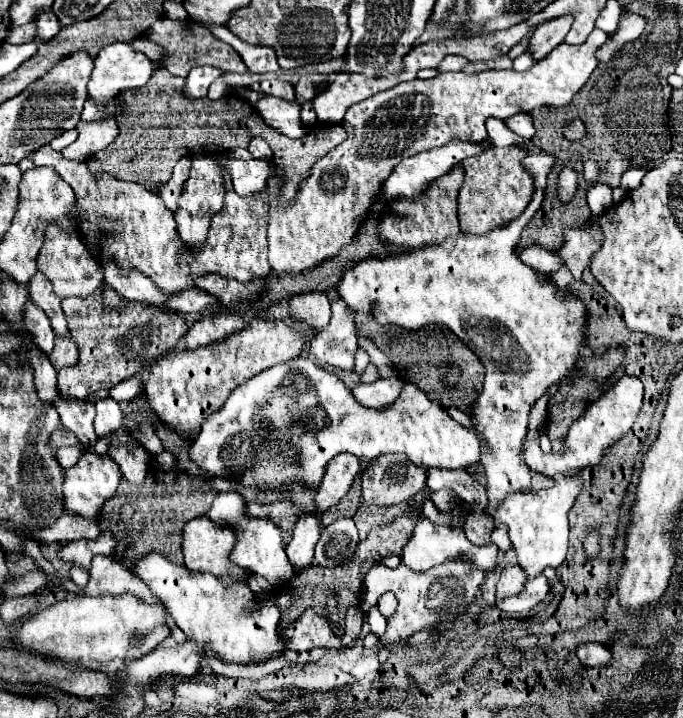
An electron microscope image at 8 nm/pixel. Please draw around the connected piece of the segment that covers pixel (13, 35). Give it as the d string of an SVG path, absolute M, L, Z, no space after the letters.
M35 22L23 26L12 26L5 39L10 44L24 44L32 42L37 37Z

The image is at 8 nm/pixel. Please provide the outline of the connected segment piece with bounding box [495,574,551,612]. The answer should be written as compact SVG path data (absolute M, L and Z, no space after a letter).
M541 574L541 578L533 578L533 582L527 582L525 590L521 594L517 594L513 598L497 600L495 604L497 604L499 610L505 610L505 612L529 612L539 602L543 602L549 592L551 592L551 584Z

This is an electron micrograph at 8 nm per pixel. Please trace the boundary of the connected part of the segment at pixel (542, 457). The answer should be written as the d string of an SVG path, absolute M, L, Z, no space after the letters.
M621 376L597 400L587 404L585 412L573 422L561 454L543 454L539 448L539 434L535 430L529 430L523 442L523 454L525 454L527 466L533 472L555 478L569 468L585 468L585 466L599 464L601 458L605 456L605 450L611 448L613 442L621 440L631 430L637 418L637 412L641 408L641 400L643 400L643 382L637 376Z

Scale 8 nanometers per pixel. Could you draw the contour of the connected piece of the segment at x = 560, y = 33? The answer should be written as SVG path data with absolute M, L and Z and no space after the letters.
M563 14L563 16L551 18L551 20L539 24L529 42L529 52L533 54L533 58L541 60L557 44L561 44L565 40L567 32L571 30L571 24L573 24L573 14Z

